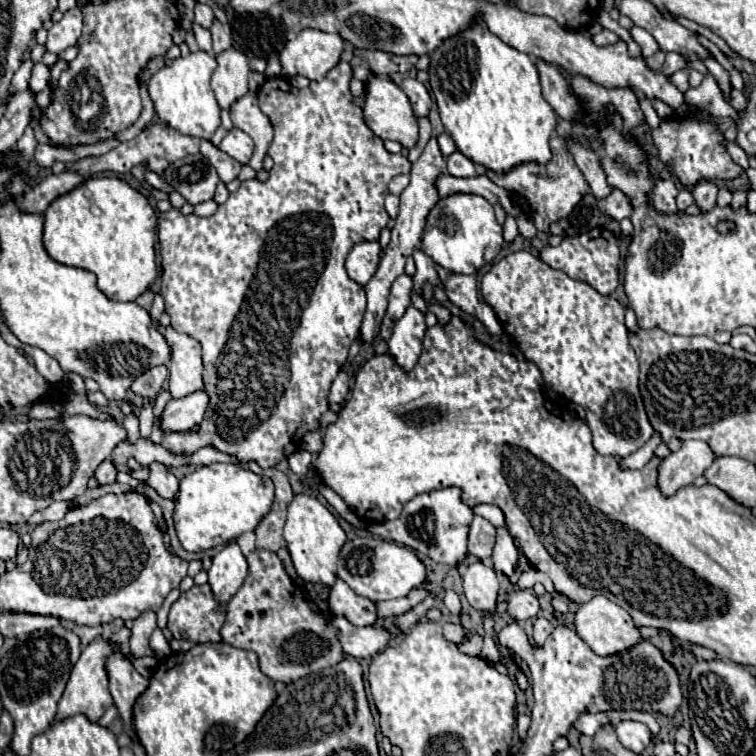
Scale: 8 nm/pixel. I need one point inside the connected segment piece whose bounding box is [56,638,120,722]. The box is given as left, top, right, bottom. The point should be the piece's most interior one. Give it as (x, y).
(87, 691)

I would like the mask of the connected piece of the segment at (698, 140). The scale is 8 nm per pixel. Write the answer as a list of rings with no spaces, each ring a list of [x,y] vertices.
[[[696,116],[664,122],[654,130],[654,144],[660,150],[660,160],[674,168],[674,174],[678,176],[682,186],[694,186],[698,180],[730,180],[742,174],[742,168],[734,164],[724,150],[722,136],[716,132],[716,128]]]

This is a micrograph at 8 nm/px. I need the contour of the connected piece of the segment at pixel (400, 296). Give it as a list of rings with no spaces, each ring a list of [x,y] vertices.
[[[406,274],[398,276],[396,282],[392,284],[390,300],[388,300],[388,312],[384,316],[382,330],[380,330],[380,336],[384,340],[390,340],[392,330],[394,330],[394,324],[402,318],[404,310],[410,306],[410,290],[412,290],[412,278],[406,276]]]

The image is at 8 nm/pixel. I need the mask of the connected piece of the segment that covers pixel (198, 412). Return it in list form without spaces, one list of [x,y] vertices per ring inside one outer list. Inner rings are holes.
[[[198,390],[196,394],[188,394],[178,400],[170,400],[160,416],[162,432],[164,434],[186,432],[196,428],[202,422],[206,404],[208,404],[208,394],[204,394],[204,390]]]

